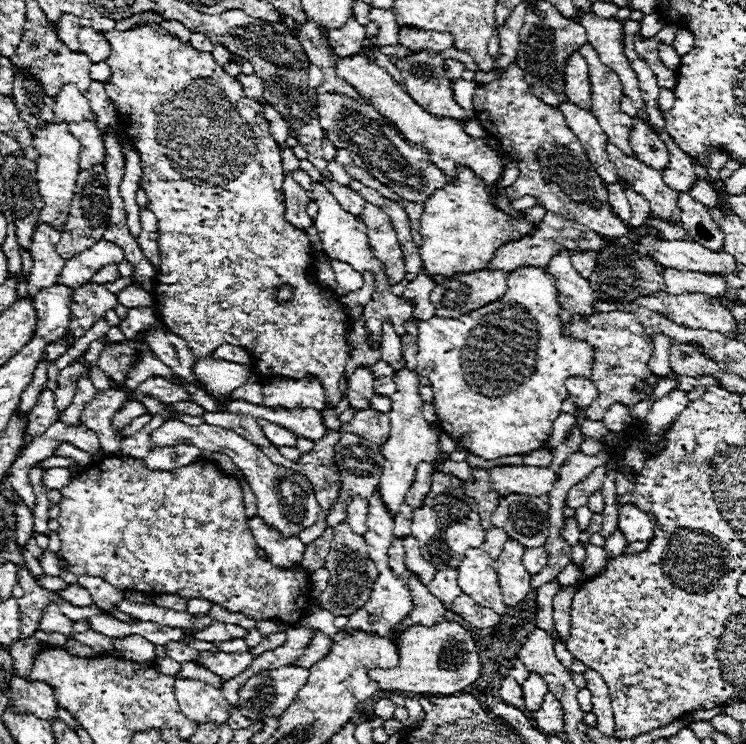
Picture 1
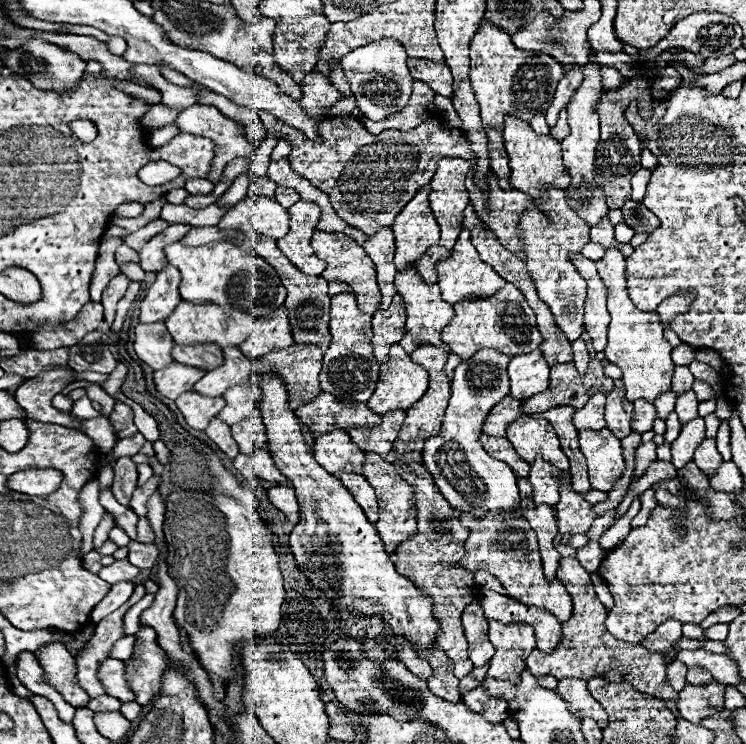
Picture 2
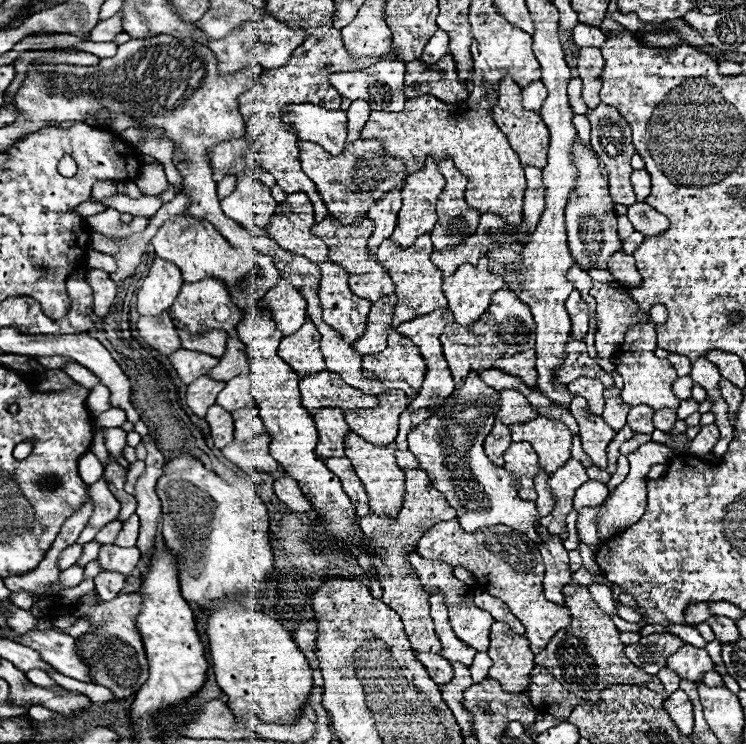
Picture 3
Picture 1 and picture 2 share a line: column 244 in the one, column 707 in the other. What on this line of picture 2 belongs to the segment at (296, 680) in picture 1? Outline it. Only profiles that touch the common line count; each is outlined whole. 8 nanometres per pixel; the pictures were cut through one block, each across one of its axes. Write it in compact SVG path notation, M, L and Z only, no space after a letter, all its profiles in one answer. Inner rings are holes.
M716 680L702 686L686 684L686 688L680 692L678 712L688 722L698 724L706 716L712 716L724 708L724 692L726 692L726 684L720 684Z

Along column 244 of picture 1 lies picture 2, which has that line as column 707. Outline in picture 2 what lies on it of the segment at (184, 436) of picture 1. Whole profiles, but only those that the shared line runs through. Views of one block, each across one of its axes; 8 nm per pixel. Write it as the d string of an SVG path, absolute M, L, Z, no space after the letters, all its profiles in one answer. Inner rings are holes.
M706 438L706 440L696 448L696 452L694 452L694 464L696 464L706 476L712 476L712 474L720 468L722 462L724 462L724 460L722 460L722 456L720 456L718 450L716 450L716 442L710 440L710 438Z

